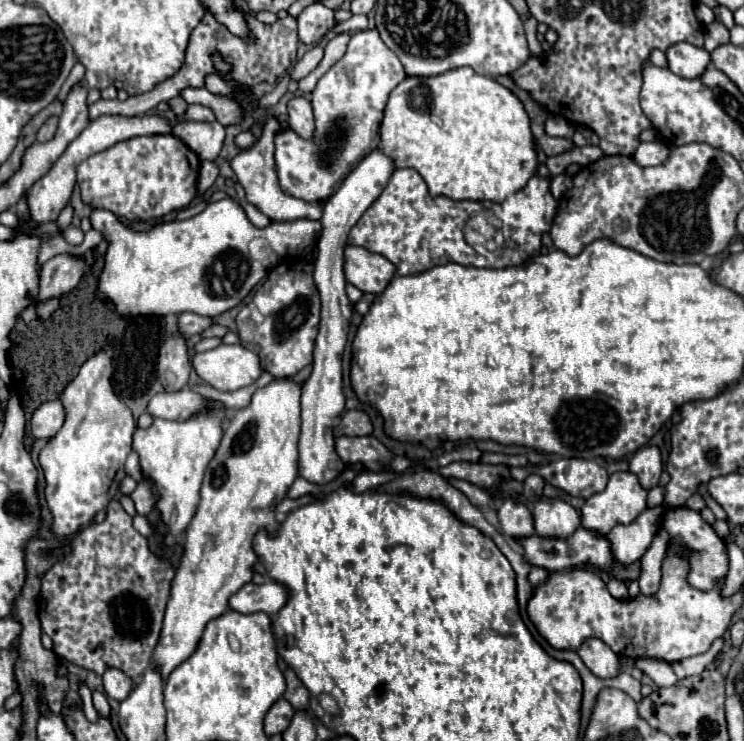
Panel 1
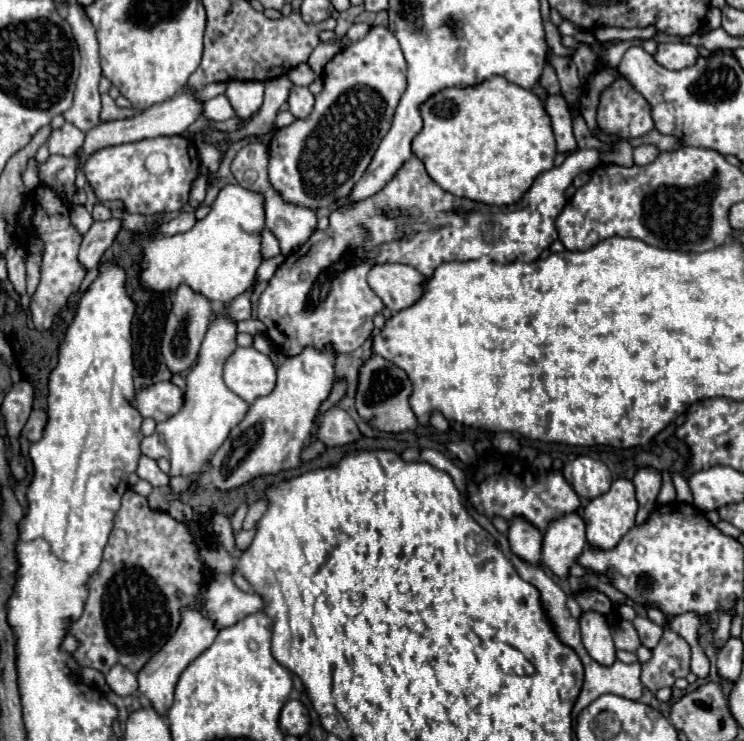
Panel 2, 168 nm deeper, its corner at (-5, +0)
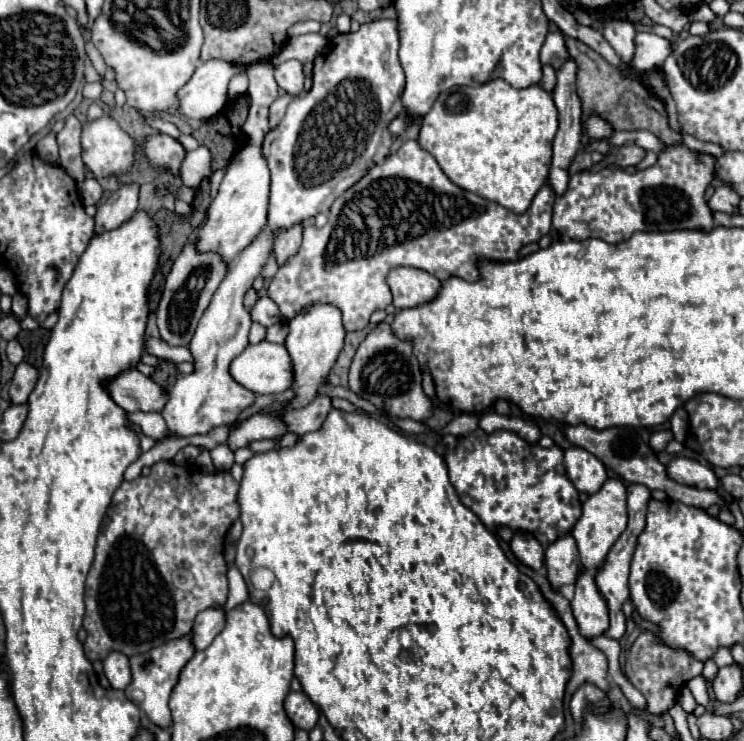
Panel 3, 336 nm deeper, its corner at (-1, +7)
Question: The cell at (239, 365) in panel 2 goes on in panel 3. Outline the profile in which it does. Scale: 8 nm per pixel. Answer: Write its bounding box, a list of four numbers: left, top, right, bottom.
[230,340,294,394]

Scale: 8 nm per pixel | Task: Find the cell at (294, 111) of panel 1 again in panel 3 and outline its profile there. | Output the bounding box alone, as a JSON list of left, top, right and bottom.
[274,60,304,96]

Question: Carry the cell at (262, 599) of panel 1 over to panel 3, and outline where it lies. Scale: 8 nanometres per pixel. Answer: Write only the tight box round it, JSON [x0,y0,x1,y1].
[192,608,224,650]

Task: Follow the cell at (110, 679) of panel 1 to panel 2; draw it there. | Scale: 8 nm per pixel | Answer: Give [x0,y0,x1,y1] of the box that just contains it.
[106,665,138,697]

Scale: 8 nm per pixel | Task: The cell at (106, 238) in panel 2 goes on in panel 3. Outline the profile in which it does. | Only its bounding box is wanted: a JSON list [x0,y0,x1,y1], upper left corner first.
[94,184,140,232]

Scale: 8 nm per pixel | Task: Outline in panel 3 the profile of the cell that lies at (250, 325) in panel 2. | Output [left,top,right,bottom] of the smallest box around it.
[250,296,282,326]

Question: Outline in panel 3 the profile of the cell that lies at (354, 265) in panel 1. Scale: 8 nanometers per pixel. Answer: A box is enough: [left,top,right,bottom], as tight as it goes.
[388,268,442,310]

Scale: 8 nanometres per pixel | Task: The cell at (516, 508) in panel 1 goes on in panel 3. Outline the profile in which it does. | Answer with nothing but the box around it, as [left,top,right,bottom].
[510,532,544,570]

